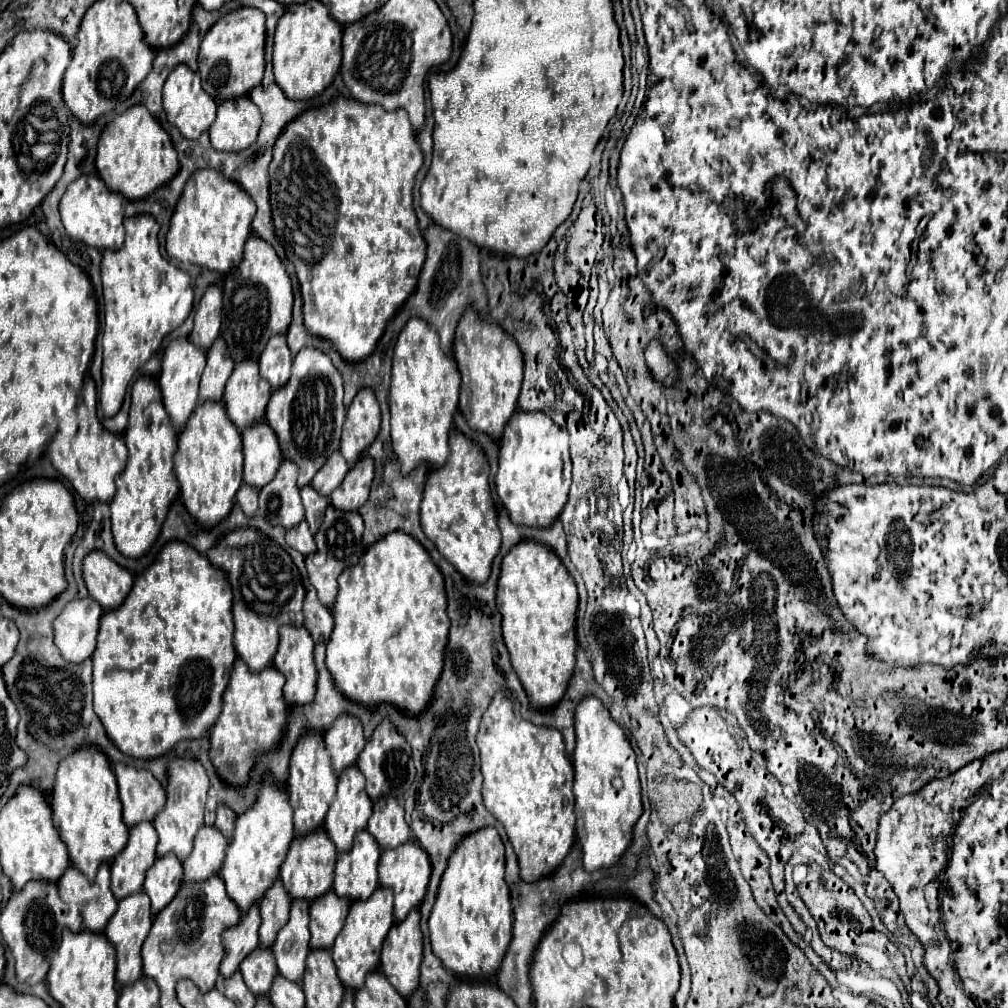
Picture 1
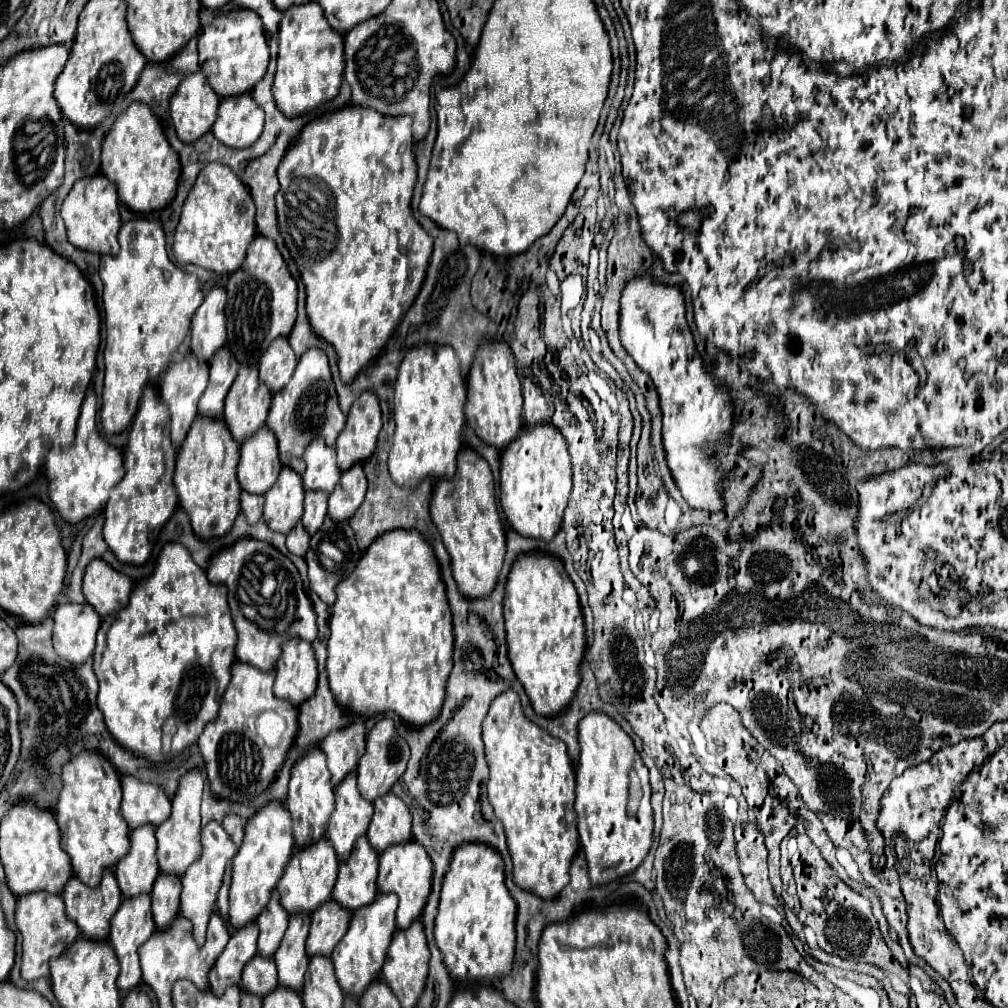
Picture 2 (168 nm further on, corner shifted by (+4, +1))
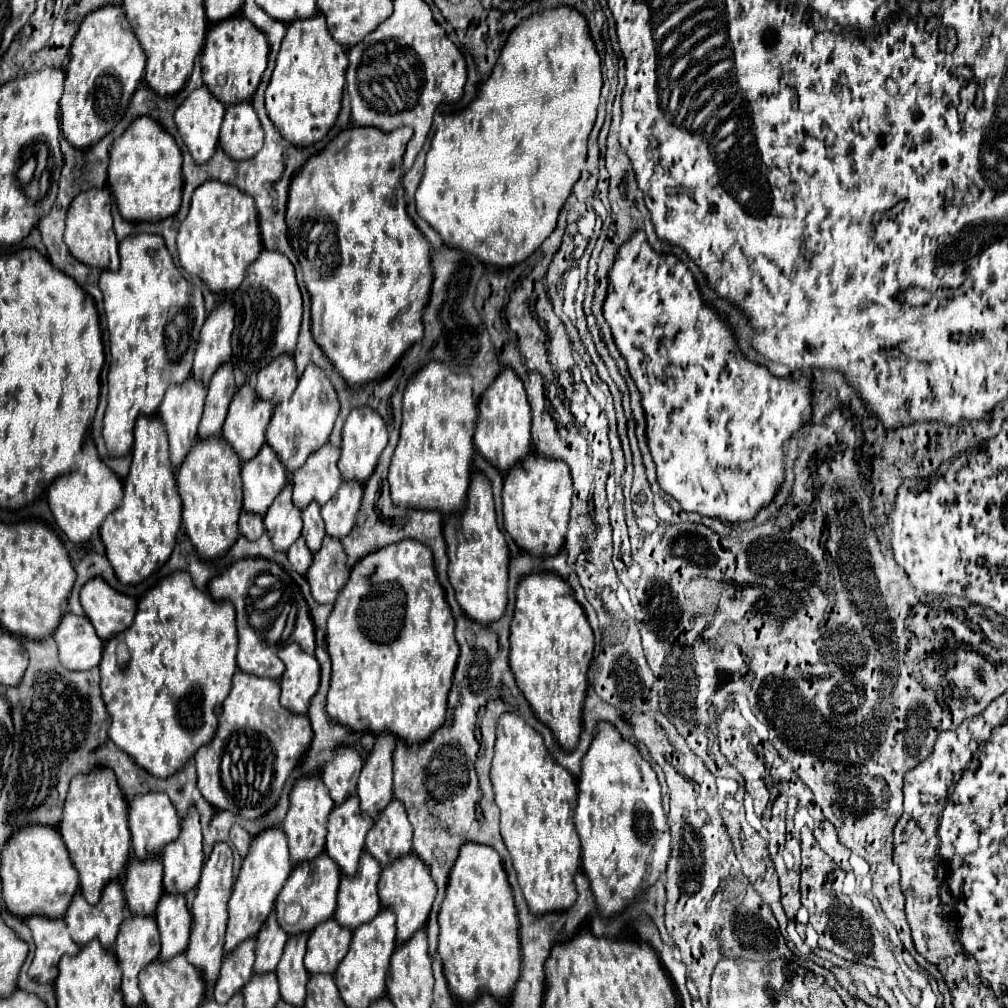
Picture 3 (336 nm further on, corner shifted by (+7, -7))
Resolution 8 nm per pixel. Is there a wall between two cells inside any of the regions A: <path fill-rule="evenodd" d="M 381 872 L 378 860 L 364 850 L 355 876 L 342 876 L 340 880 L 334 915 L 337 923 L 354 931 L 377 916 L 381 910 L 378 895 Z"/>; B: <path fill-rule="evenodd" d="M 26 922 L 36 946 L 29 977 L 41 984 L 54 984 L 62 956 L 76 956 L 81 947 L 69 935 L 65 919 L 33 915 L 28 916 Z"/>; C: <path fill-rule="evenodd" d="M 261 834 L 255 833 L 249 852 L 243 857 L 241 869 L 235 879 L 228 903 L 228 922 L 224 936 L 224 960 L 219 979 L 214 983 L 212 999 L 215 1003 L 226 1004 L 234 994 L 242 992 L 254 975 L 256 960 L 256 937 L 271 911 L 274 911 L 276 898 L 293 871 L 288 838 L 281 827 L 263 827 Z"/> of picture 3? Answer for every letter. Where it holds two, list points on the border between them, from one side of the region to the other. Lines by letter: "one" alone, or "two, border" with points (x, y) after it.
A: one
B: one
C: two, border (255, 939), (253, 937), (245, 939), (226, 954)

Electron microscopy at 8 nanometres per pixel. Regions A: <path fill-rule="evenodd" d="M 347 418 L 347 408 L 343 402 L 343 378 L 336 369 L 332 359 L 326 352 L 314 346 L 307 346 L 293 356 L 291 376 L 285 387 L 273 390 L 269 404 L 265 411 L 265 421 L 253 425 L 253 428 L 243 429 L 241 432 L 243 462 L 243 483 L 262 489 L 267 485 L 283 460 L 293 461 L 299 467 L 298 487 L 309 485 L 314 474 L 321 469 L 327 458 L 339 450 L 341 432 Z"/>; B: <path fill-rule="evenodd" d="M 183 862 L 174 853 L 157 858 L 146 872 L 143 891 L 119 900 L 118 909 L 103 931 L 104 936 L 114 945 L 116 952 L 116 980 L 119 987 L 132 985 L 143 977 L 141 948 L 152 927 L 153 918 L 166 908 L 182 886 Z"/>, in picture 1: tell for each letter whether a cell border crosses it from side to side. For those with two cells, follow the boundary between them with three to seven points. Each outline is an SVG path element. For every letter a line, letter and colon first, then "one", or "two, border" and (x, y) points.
A: two, border (265, 420), (277, 437), (283, 459)
B: two, border (142, 891), (150, 901), (150, 909), (153, 916)

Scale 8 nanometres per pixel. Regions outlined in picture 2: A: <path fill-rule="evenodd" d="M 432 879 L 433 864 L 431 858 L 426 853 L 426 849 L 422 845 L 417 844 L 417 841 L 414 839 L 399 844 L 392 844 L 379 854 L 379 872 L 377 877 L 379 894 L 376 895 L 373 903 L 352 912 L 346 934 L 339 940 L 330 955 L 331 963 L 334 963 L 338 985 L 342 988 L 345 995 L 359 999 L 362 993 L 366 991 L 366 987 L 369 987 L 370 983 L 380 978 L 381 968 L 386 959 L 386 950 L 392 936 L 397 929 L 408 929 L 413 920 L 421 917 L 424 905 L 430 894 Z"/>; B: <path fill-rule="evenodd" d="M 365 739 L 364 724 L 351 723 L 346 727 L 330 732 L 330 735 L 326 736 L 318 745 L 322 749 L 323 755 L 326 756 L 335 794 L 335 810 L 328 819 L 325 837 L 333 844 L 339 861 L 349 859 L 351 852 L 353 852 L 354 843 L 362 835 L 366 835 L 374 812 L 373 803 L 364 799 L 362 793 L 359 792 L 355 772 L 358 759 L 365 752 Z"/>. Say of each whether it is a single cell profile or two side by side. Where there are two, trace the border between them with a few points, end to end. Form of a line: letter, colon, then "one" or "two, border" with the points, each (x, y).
A: two, border (379, 893), (392, 892), (397, 898), (397, 908), (394, 912), (397, 928)
B: two, border (354, 772), (351, 771), (334, 788)

